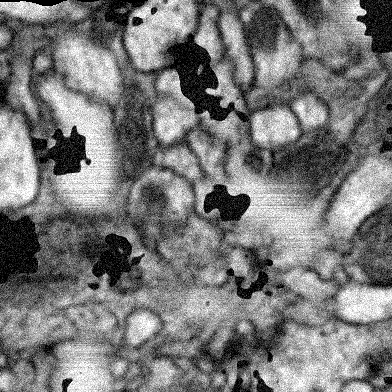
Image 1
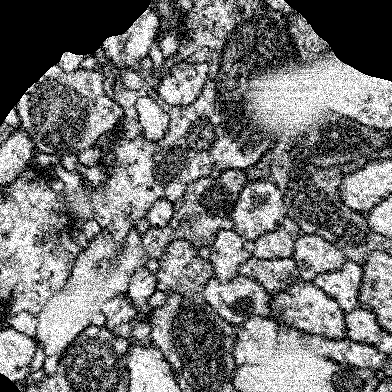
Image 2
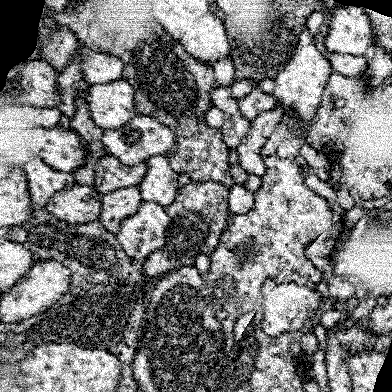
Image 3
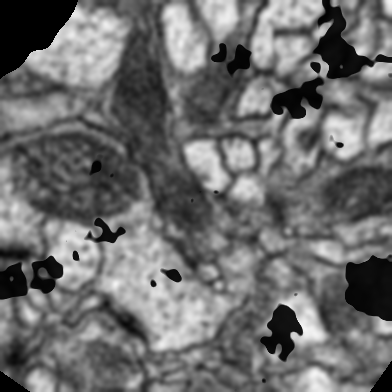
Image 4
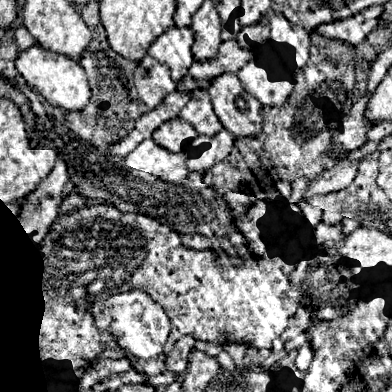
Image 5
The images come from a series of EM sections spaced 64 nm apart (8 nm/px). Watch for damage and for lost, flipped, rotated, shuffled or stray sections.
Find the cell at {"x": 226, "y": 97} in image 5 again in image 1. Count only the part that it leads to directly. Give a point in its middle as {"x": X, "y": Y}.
{"x": 247, "y": 167}

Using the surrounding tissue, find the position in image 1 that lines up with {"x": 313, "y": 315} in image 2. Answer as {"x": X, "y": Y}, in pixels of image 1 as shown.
{"x": 222, "y": 90}

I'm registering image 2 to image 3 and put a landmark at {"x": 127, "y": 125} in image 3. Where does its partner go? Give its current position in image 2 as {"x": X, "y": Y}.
{"x": 250, "y": 320}

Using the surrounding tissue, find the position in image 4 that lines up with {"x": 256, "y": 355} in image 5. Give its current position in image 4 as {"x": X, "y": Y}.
{"x": 143, "y": 354}

